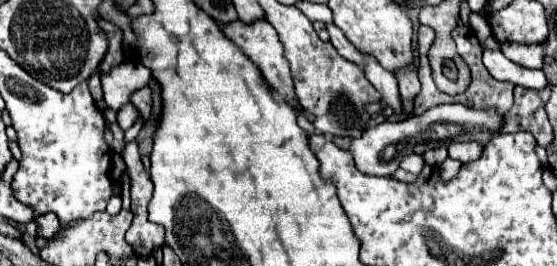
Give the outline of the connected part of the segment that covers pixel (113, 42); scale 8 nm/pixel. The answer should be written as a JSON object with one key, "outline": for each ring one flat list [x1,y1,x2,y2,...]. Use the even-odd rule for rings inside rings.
{"outline":[[104,19,100,21,100,27,104,27,104,33,108,37,108,53,100,65,100,71,110,73,112,67,118,67,124,61,123,32]]}

